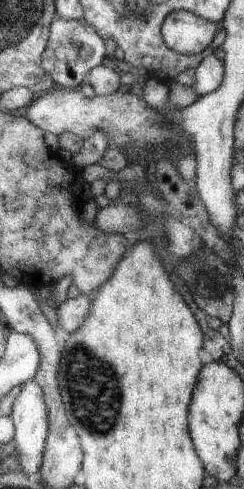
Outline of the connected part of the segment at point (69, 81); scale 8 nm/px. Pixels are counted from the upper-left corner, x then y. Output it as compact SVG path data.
M58 18L49 25L49 34L41 53L40 67L50 75L55 87L72 89L80 85L87 75L87 71L105 62L103 38L98 35L92 25L88 25L83 18L66 20Z

